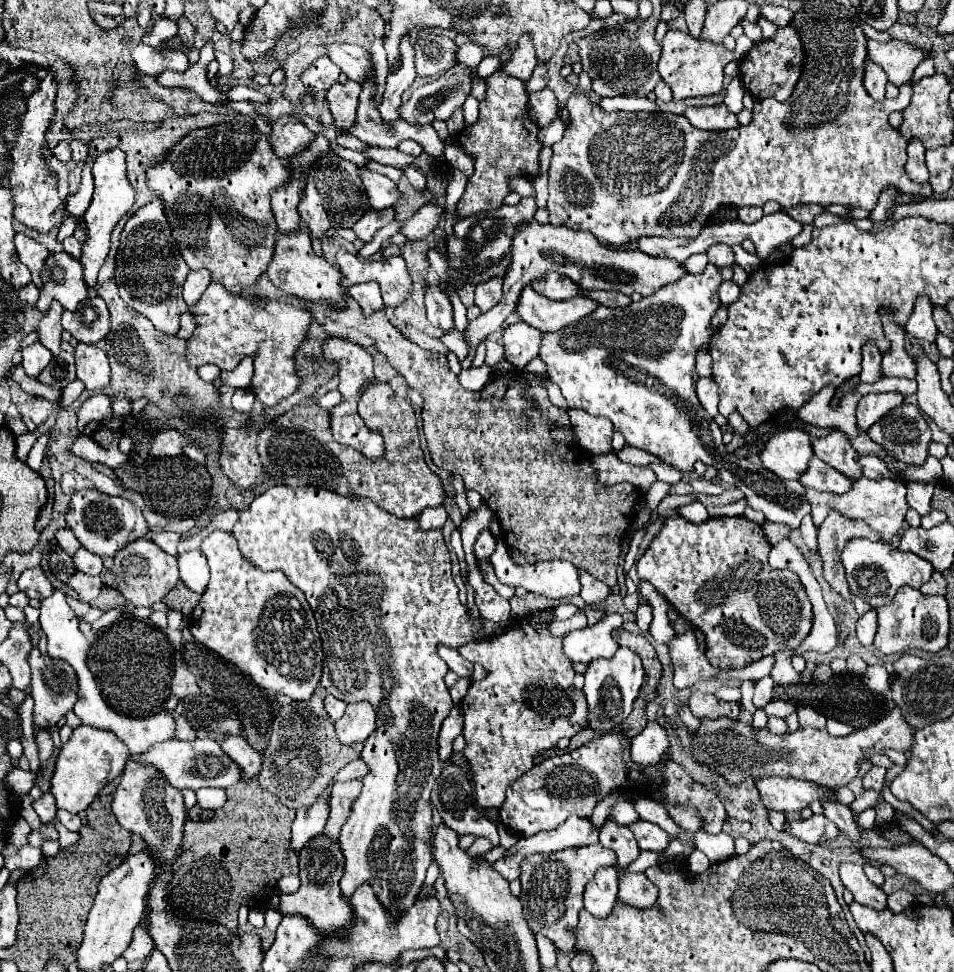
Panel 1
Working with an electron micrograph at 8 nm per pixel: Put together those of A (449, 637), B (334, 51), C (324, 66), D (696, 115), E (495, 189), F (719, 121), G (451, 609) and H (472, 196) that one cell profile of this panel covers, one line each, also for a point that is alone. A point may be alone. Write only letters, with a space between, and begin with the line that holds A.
A G
B
C
D F
E H

